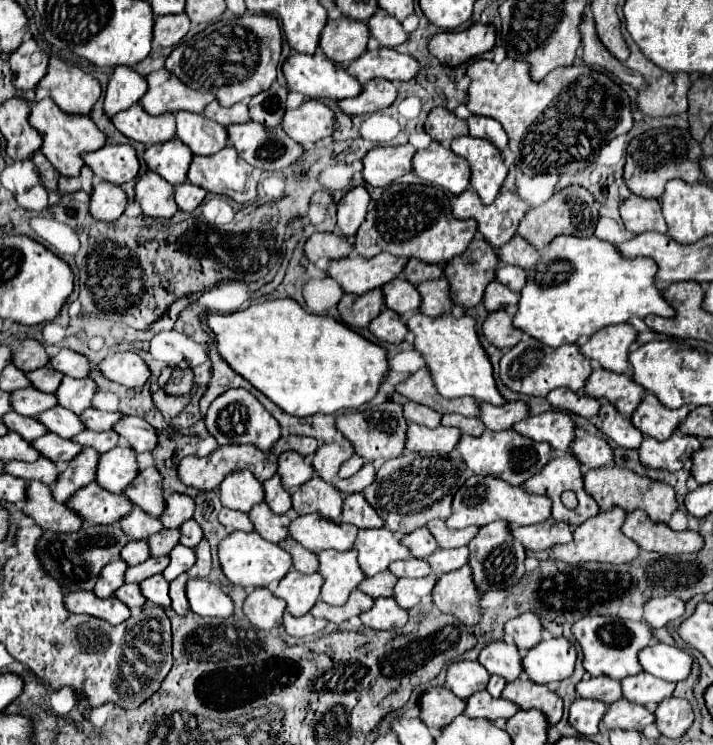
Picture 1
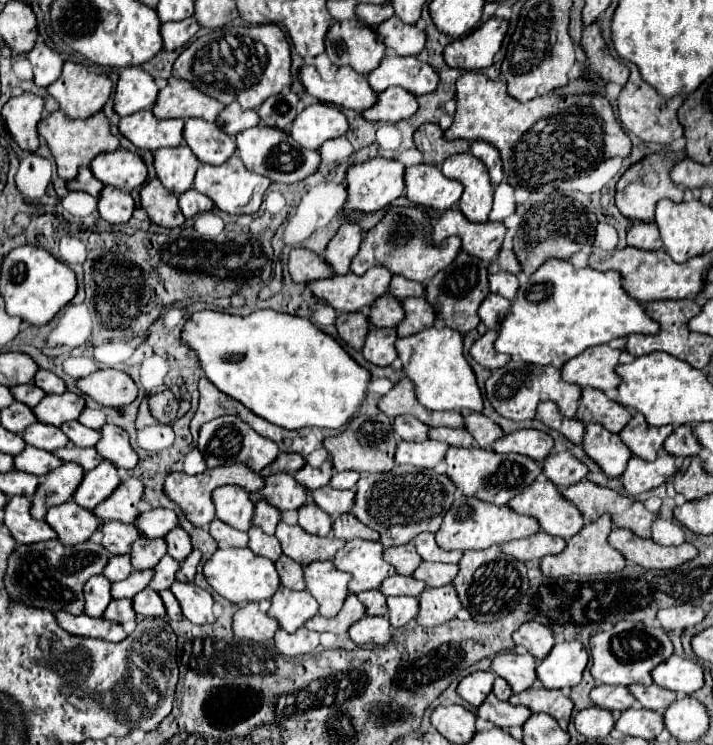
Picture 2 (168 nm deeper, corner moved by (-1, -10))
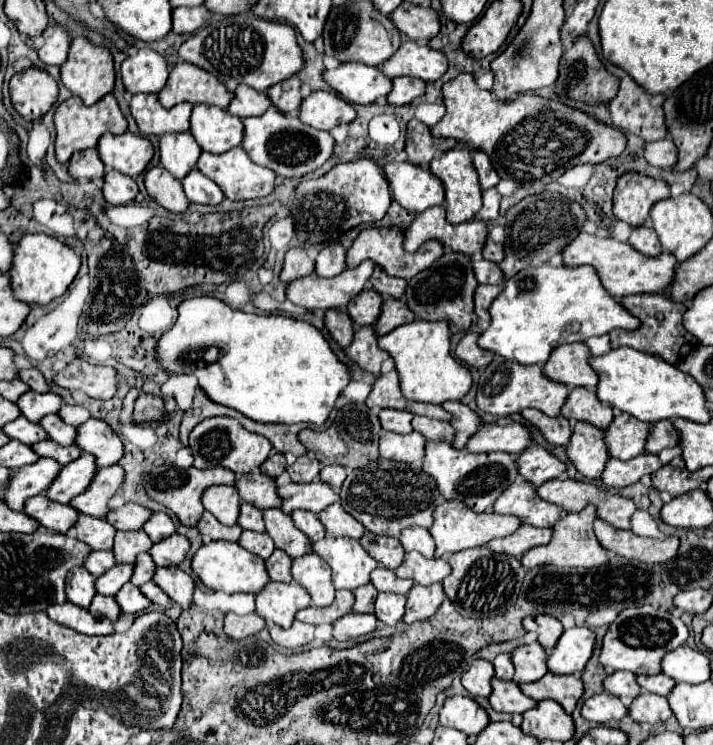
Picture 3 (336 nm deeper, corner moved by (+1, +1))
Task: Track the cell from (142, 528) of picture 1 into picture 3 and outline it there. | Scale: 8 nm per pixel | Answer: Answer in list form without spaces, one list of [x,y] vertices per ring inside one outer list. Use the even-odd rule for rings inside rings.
[[[79,514],[73,528],[75,528],[75,538],[85,542],[91,550],[111,550],[115,528],[111,528],[111,524],[107,524],[103,518],[91,518]]]

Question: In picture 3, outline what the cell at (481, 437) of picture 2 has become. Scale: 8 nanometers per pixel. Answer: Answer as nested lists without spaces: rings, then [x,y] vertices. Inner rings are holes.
[[[443,402],[441,406],[453,416],[451,426],[455,430],[455,438],[453,438],[451,446],[457,450],[463,450],[471,432],[475,432],[475,428],[479,428],[481,420],[469,406],[465,406],[461,402]]]

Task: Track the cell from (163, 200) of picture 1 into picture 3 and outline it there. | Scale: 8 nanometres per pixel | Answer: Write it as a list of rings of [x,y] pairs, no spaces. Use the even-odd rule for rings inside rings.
[[[161,164],[145,174],[145,188],[153,200],[157,200],[163,208],[173,214],[183,214],[189,206],[181,182],[175,180]]]

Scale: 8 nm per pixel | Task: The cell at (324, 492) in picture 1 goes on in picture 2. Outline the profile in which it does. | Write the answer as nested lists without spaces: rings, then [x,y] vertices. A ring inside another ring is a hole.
[[[307,503],[303,507],[297,509],[299,511],[299,525],[313,535],[331,535],[331,527],[333,527],[333,519],[329,513],[325,513],[321,507],[317,507],[315,503]]]

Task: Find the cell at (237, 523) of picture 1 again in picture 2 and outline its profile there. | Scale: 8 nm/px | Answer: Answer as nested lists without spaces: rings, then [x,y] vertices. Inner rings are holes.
[[[219,519],[211,521],[209,531],[211,531],[213,539],[219,543],[219,547],[247,547],[247,543],[249,543],[247,533],[237,531]]]

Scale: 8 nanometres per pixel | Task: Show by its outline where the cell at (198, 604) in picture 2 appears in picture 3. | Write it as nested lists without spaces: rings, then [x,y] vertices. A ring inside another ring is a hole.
[[[169,566],[169,568],[157,568],[153,582],[181,608],[189,608],[191,606],[191,598],[195,592],[195,582],[191,576],[187,576],[183,570],[179,570],[177,566]]]

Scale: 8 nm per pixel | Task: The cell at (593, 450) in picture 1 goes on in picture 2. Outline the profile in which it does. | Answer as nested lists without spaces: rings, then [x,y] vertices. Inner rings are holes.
[[[569,451],[551,453],[543,461],[543,475],[553,481],[557,487],[569,487],[573,483],[579,483],[589,473],[589,467],[581,463],[577,457],[573,457]]]

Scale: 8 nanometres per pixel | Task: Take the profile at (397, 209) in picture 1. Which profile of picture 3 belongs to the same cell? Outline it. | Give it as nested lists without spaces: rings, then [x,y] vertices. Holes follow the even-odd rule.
[[[365,228],[359,232],[353,246],[347,250],[345,264],[347,264],[347,268],[355,268],[363,260],[371,260],[377,266],[381,266],[389,276],[411,280],[415,274],[427,270],[441,254],[443,254],[443,246],[437,240],[429,240],[417,252],[409,254],[403,250],[403,232],[401,230],[397,230],[397,228]]]

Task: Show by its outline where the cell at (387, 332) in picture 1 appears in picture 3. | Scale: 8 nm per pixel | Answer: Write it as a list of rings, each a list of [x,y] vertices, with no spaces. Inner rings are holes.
[[[373,326],[357,328],[355,336],[353,336],[353,342],[343,352],[357,366],[361,366],[365,372],[371,372],[371,374],[379,374],[381,362],[389,358],[387,352],[381,352],[377,348],[377,336],[373,332]]]

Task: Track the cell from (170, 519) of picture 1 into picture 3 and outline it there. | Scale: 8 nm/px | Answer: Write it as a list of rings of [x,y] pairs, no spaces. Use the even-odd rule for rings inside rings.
[[[133,502],[111,510],[105,520],[115,528],[115,530],[139,530],[143,526],[143,520],[147,520],[147,516],[151,516],[151,512],[147,508],[141,508]]]

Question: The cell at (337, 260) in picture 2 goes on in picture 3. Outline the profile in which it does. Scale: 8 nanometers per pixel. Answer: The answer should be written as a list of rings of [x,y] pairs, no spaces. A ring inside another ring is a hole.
[[[329,244],[317,254],[315,274],[323,278],[333,278],[345,270],[345,250],[341,244]]]

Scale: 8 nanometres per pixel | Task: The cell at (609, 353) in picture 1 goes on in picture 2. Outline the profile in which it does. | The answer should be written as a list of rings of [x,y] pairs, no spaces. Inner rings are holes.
[[[609,345],[589,347],[581,355],[569,359],[561,367],[561,375],[569,383],[577,383],[581,387],[593,387],[601,391],[613,391],[621,383],[615,367],[619,363],[619,349]]]

